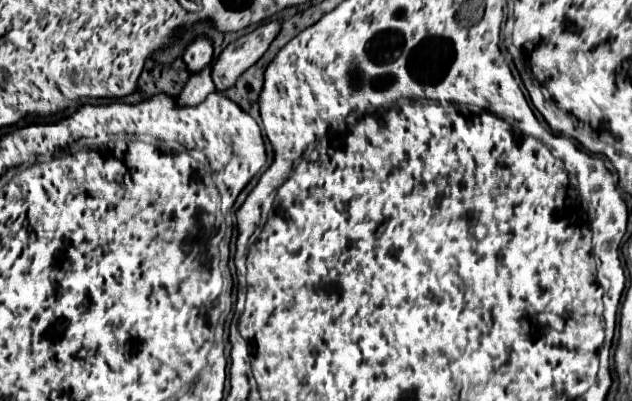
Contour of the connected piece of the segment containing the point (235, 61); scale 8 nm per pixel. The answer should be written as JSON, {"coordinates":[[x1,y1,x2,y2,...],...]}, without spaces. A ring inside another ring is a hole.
{"coordinates":[[272,20,240,36,240,40,228,44,220,54,220,58,214,62,212,78,216,82,216,88,226,90,234,86,236,78,244,70,248,70,256,60,262,58,262,54,274,42,276,34,280,34,280,28,282,28,282,20]]}

